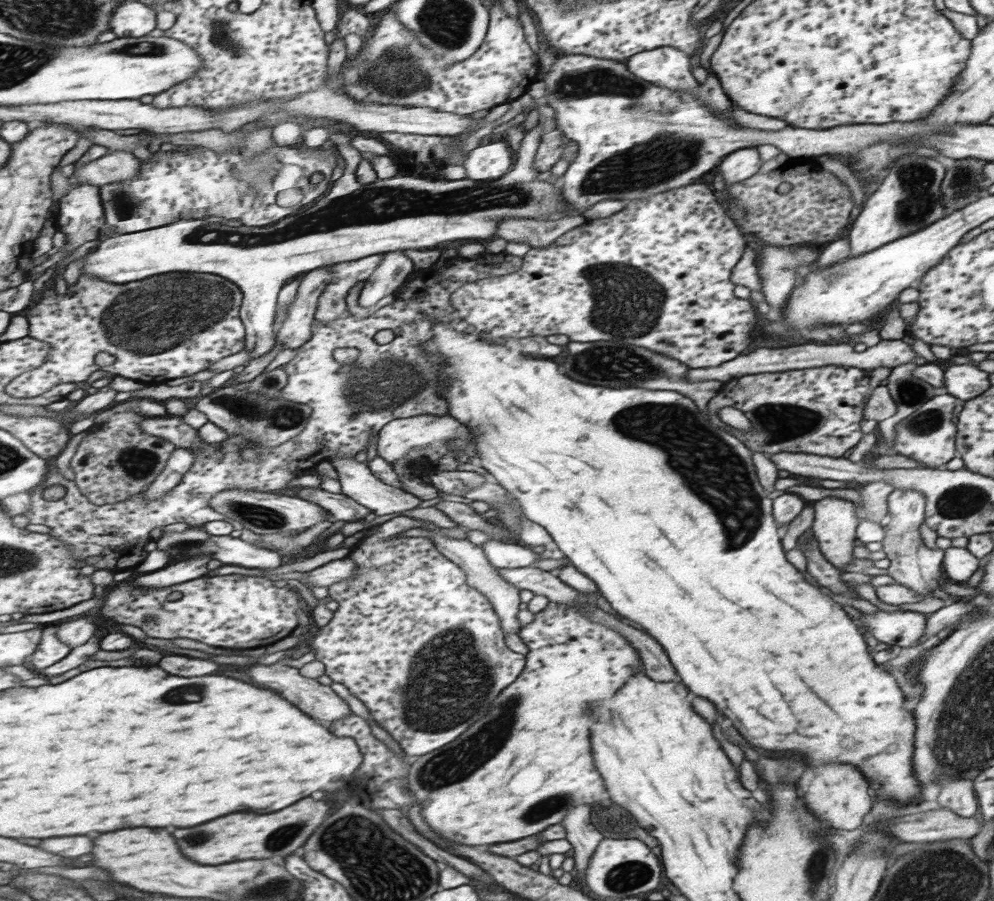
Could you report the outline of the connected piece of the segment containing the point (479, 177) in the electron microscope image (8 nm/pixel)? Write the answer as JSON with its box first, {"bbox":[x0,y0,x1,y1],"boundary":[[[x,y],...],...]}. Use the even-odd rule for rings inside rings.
{"bbox":[464,139,511,182],"boundary":[[[504,139],[490,141],[487,144],[478,145],[468,152],[468,159],[464,162],[465,179],[475,182],[489,182],[489,180],[500,179],[511,166],[511,152]]]}

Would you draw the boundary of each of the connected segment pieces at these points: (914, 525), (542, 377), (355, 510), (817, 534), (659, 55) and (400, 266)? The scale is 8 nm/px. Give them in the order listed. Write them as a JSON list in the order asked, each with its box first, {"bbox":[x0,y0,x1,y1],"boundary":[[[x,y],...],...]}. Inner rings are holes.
[{"bbox":[881,489,944,596],"boundary":[[[894,489],[886,500],[887,518],[881,525],[884,537],[881,542],[882,551],[889,560],[887,576],[891,576],[895,583],[915,592],[916,595],[931,596],[931,589],[936,588],[936,579],[943,576],[941,572],[944,551],[941,549],[927,549],[921,542],[919,526],[924,522],[924,511],[927,500],[919,491]]]},{"bbox":[421,322,921,804],"boundary":[[[427,322],[430,327],[422,326],[421,332],[425,332],[425,350],[429,352],[429,360],[433,360],[435,356],[437,358],[445,358],[447,364],[442,364],[441,379],[443,391],[445,391],[445,399],[449,401],[449,414],[453,414],[453,417],[466,424],[470,429],[473,436],[473,446],[476,448],[477,456],[480,457],[480,466],[484,468],[491,481],[497,483],[501,488],[504,488],[507,493],[511,494],[512,498],[518,504],[518,508],[522,512],[522,516],[542,526],[552,538],[552,545],[556,547],[564,554],[565,558],[568,559],[568,564],[573,565],[579,572],[582,572],[587,578],[590,578],[597,587],[598,592],[607,602],[609,602],[611,608],[617,612],[617,614],[623,616],[623,618],[629,618],[637,624],[640,624],[641,628],[645,628],[647,634],[653,637],[665,650],[671,666],[675,668],[675,672],[679,674],[681,682],[689,688],[695,696],[701,696],[705,700],[709,700],[711,704],[715,704],[715,709],[719,710],[723,714],[724,718],[729,718],[729,725],[733,726],[735,730],[751,746],[759,746],[763,750],[771,750],[771,752],[783,752],[783,754],[801,754],[805,758],[805,762],[809,766],[817,766],[817,764],[827,764],[827,762],[833,762],[833,764],[857,764],[857,768],[861,768],[861,772],[865,772],[865,776],[869,776],[869,780],[877,782],[881,786],[881,790],[885,792],[884,796],[888,796],[894,802],[898,804],[917,804],[918,800],[921,799],[921,786],[917,784],[915,776],[913,776],[913,768],[911,768],[911,754],[913,754],[913,730],[915,730],[915,724],[911,724],[913,720],[913,714],[909,710],[903,708],[903,694],[899,690],[899,686],[895,684],[893,677],[884,670],[879,670],[873,660],[869,658],[867,654],[867,646],[863,642],[863,636],[859,634],[857,626],[847,618],[847,614],[841,610],[839,604],[835,604],[829,596],[821,594],[815,586],[807,584],[801,574],[796,568],[793,568],[785,556],[783,556],[783,550],[781,550],[781,544],[779,544],[779,536],[777,536],[777,528],[775,528],[775,522],[773,522],[773,516],[771,516],[771,500],[765,496],[763,488],[759,486],[757,478],[755,478],[755,468],[753,468],[753,462],[751,462],[751,452],[747,450],[747,446],[743,444],[729,433],[713,426],[704,412],[697,412],[697,426],[695,426],[695,402],[689,397],[679,396],[679,393],[674,391],[649,391],[643,388],[597,388],[597,386],[591,386],[591,384],[581,384],[581,382],[575,382],[563,374],[557,372],[557,364],[551,362],[551,360],[539,360],[539,358],[529,358],[529,355],[524,355],[515,348],[510,348],[505,345],[505,341],[491,342],[491,339],[483,335],[481,338],[469,338],[470,333],[465,333],[463,330],[455,328],[451,325],[439,324],[439,322]]]},{"bbox":[295,487,372,522],"boundary":[[[301,487],[295,496],[309,502],[316,502],[331,513],[335,521],[363,522],[372,510],[357,502],[354,498],[345,496],[342,492],[333,493],[322,490],[320,487]]]},{"bbox":[810,497,858,572],"boundary":[[[824,497],[813,503],[815,517],[810,528],[812,538],[816,540],[823,558],[841,572],[841,568],[854,558],[851,550],[854,547],[853,540],[855,540],[855,531],[858,526],[856,510],[851,501],[835,497]]]},{"bbox":[625,47,698,93],"boundary":[[[660,47],[630,56],[625,60],[627,69],[637,79],[663,89],[695,93],[698,82],[691,75],[689,57],[681,49]]]},{"bbox":[359,252,413,307],"boundary":[[[385,252],[381,266],[368,278],[359,295],[362,307],[378,307],[413,274],[413,260],[403,252]]]}]

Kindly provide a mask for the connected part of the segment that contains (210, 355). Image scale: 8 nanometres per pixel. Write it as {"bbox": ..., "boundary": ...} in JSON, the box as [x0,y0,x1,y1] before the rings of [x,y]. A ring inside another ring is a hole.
{"bbox":[5,272,246,401],"boundary":[[[171,272],[171,274],[161,274],[161,276],[153,276],[149,280],[138,280],[132,283],[115,284],[109,282],[89,273],[82,273],[78,278],[77,282],[68,289],[68,293],[61,296],[55,290],[55,283],[48,282],[45,285],[43,291],[39,294],[40,299],[32,304],[28,310],[25,310],[23,314],[28,319],[29,332],[31,336],[37,340],[48,342],[51,346],[51,352],[48,356],[48,361],[41,365],[39,368],[25,371],[21,376],[18,376],[13,383],[10,383],[8,388],[5,389],[7,394],[17,398],[19,401],[33,401],[35,397],[39,397],[49,390],[55,388],[55,386],[64,383],[78,383],[85,382],[91,378],[93,372],[97,370],[104,370],[110,372],[113,375],[123,376],[127,379],[132,379],[140,383],[148,383],[153,385],[159,385],[166,381],[173,380],[176,378],[183,378],[183,376],[193,376],[197,372],[203,372],[210,367],[210,364],[219,362],[222,358],[231,356],[232,354],[238,354],[246,348],[246,326],[245,321],[240,317],[240,310],[244,303],[244,292],[231,280],[227,278],[207,273],[195,273],[193,272]],[[103,351],[107,351],[115,356],[116,361],[113,364],[107,366],[101,366],[96,363],[96,356]]]}

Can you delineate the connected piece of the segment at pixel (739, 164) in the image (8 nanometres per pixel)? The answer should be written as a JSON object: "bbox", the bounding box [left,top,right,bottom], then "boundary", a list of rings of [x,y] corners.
{"bbox":[718,147,761,184],"boundary":[[[755,147],[744,148],[741,152],[733,152],[733,156],[725,156],[718,166],[718,172],[725,184],[739,183],[753,176],[761,164]]]}

